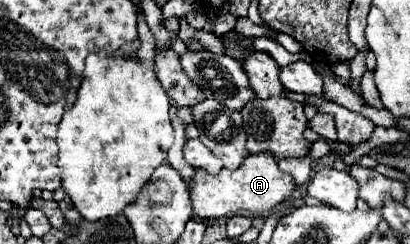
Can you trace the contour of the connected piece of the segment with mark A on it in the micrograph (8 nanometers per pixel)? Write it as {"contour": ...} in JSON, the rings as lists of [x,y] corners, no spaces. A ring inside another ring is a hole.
{"contour":[[[269,152],[251,154],[243,162],[239,170],[221,170],[217,176],[209,176],[203,170],[195,170],[193,188],[191,188],[191,204],[193,218],[199,220],[229,220],[239,214],[261,216],[263,212],[273,210],[275,206],[291,200],[293,190],[297,188],[293,176],[281,172],[277,168],[277,160]]]}

